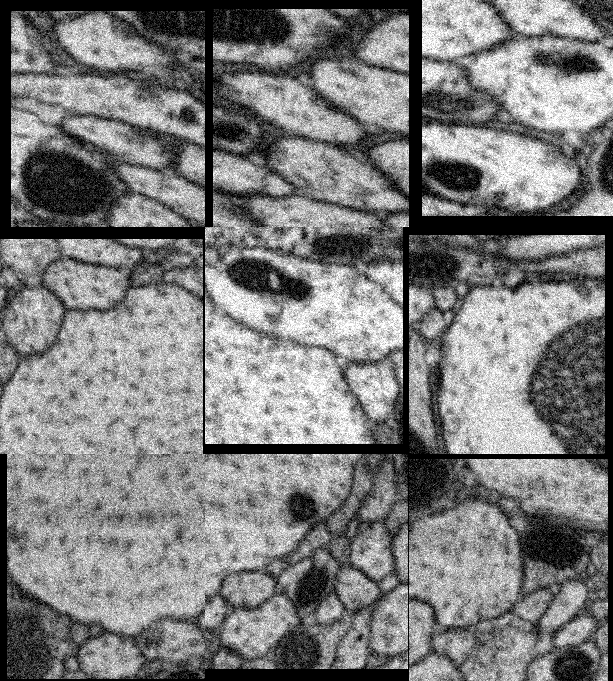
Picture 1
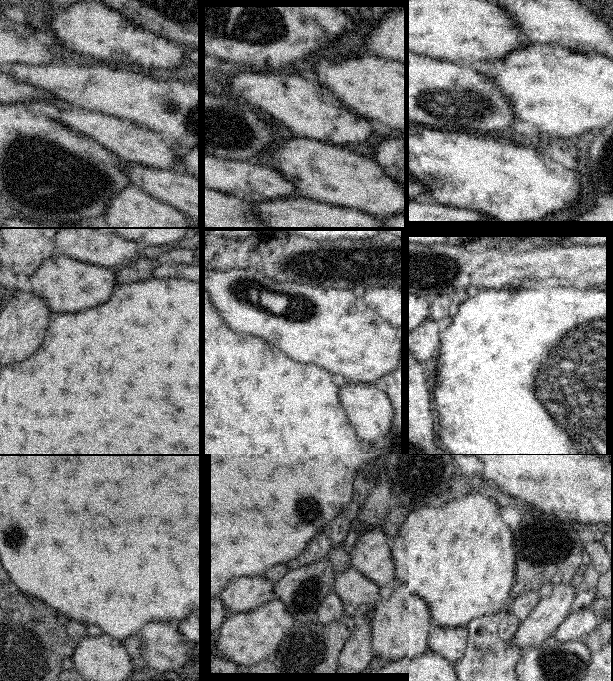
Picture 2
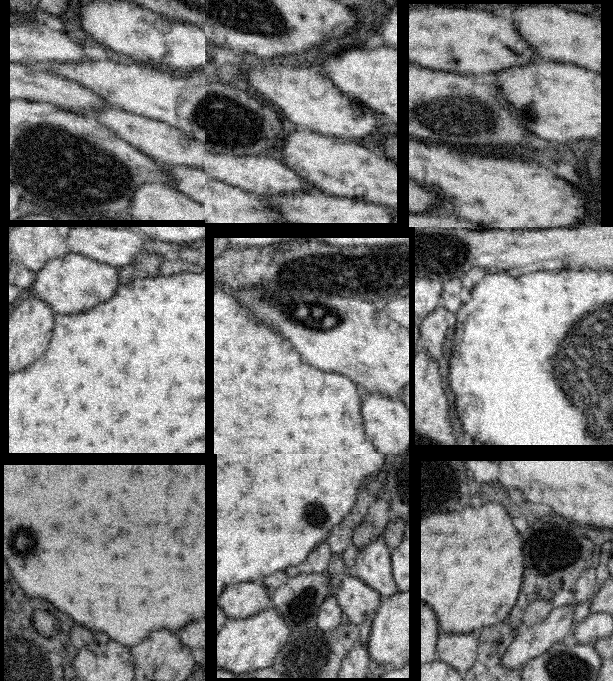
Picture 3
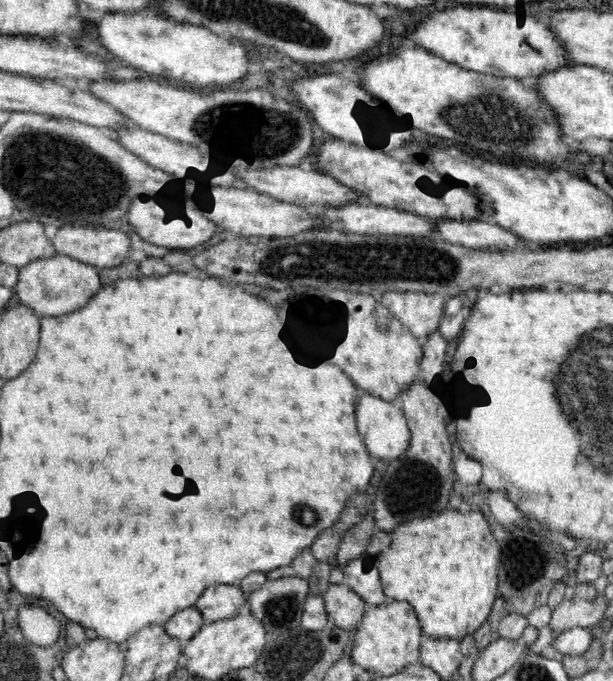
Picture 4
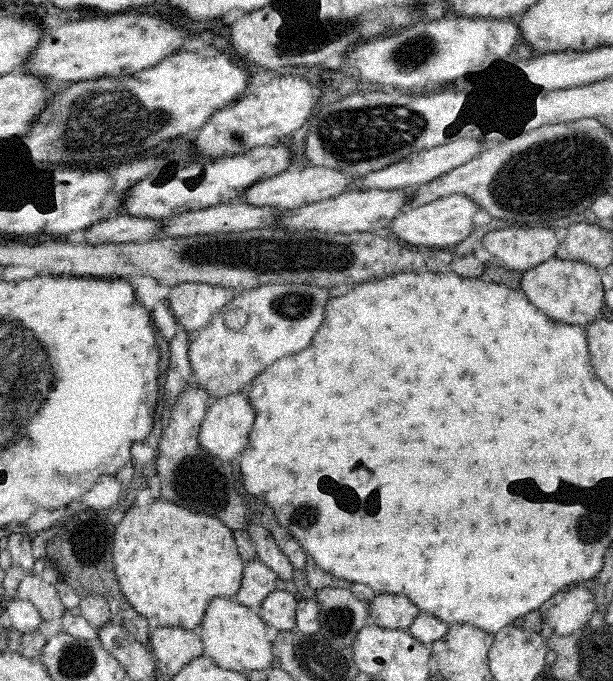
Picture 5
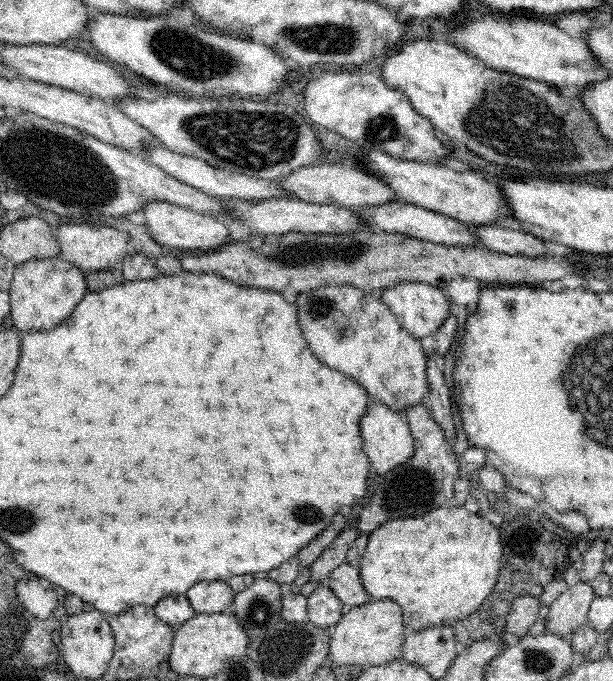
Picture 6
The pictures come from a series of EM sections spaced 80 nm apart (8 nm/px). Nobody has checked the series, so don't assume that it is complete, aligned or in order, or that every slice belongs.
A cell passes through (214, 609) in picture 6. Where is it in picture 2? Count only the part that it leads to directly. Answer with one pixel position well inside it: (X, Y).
(241, 595)

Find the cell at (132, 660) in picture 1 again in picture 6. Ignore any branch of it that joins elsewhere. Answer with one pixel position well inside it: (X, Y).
(88, 641)

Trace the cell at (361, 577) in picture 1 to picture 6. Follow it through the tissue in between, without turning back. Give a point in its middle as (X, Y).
(324, 607)

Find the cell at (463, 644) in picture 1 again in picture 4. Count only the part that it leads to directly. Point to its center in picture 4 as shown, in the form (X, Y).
(443, 658)

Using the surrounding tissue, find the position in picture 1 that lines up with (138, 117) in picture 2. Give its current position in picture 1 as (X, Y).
(151, 126)

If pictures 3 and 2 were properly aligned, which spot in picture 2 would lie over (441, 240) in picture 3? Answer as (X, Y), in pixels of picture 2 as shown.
(429, 258)

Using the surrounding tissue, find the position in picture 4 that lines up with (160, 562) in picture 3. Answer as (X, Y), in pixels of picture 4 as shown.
(156, 553)

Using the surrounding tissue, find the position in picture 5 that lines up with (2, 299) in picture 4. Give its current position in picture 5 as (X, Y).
(611, 303)

